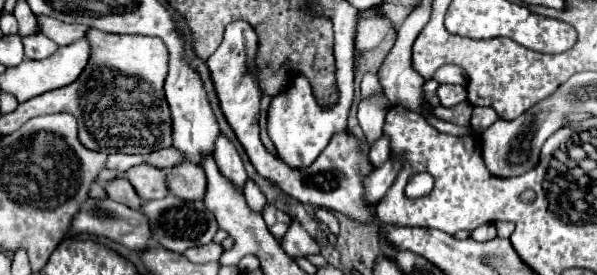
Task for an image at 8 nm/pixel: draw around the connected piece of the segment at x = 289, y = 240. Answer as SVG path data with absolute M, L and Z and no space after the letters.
M292 222L290 230L286 232L286 238L282 238L280 244L290 258L308 258L312 254L320 254L318 244L306 234L306 230L302 230L298 222Z

